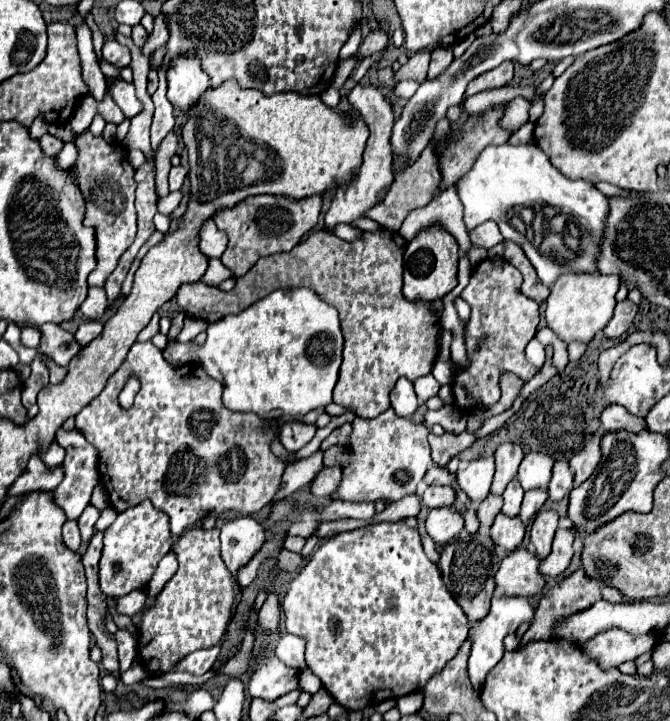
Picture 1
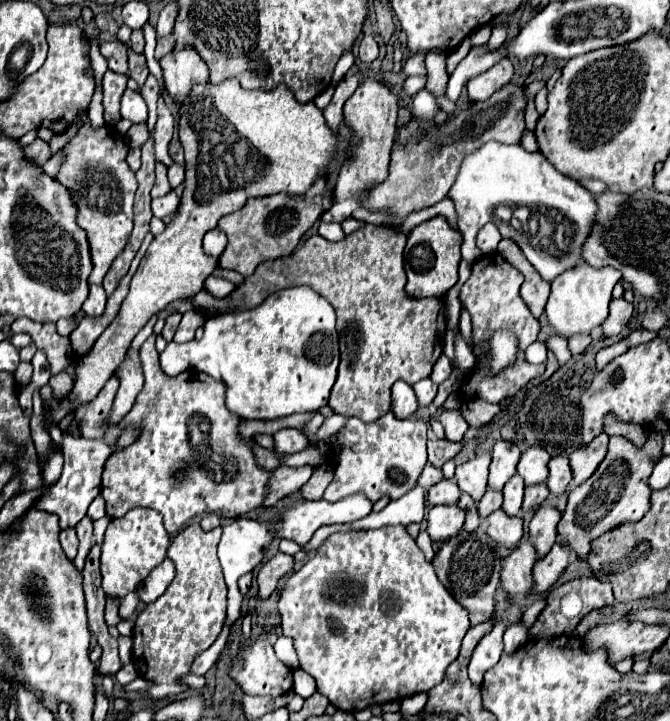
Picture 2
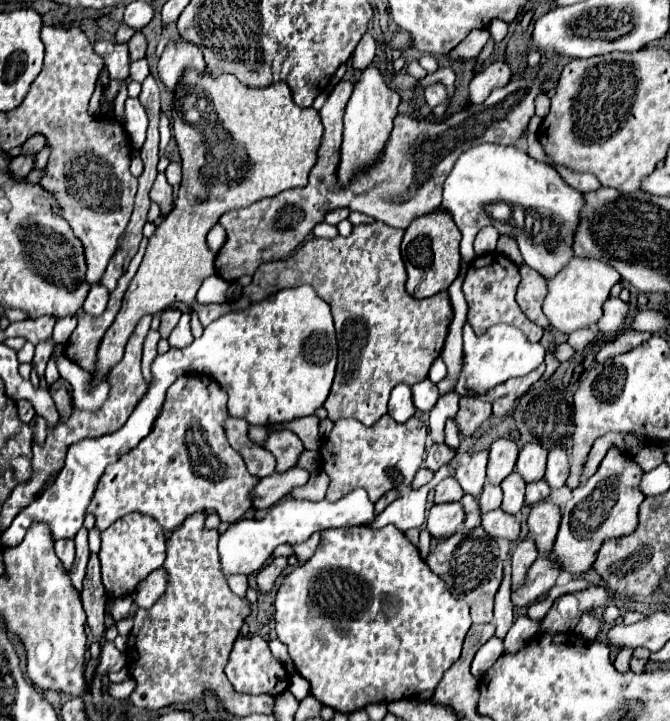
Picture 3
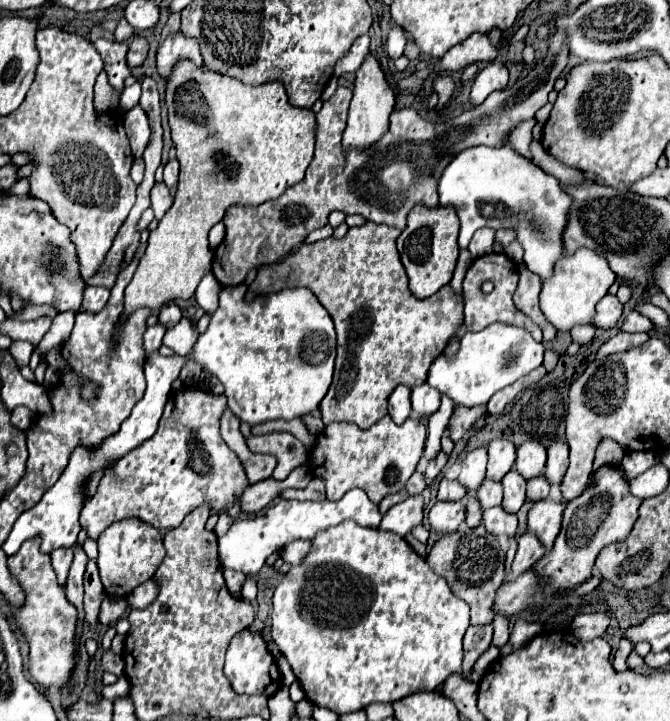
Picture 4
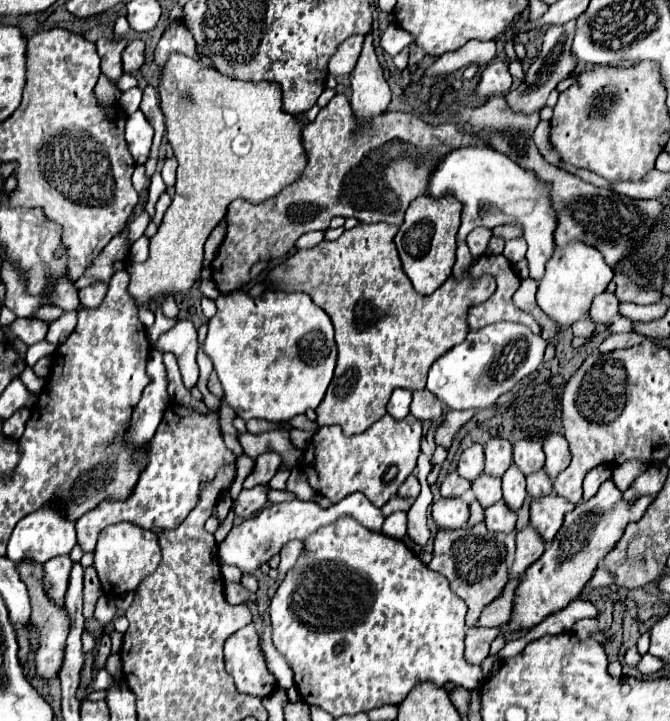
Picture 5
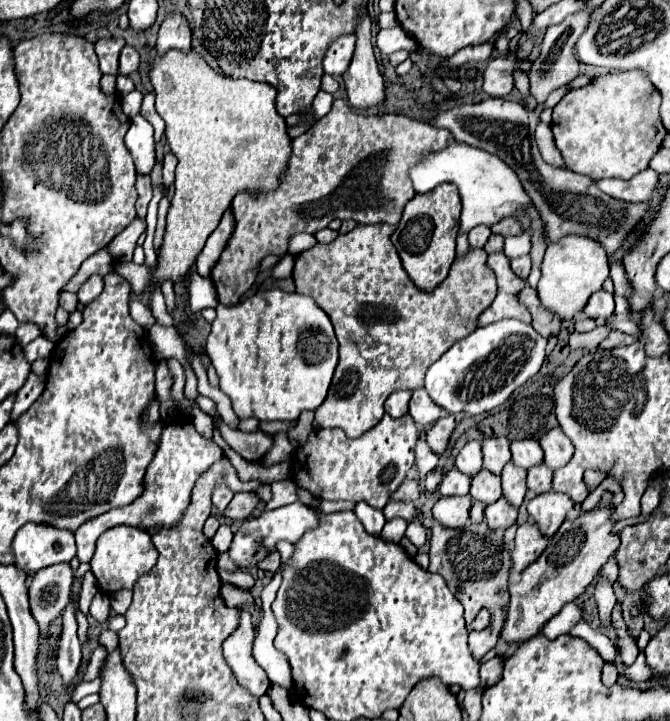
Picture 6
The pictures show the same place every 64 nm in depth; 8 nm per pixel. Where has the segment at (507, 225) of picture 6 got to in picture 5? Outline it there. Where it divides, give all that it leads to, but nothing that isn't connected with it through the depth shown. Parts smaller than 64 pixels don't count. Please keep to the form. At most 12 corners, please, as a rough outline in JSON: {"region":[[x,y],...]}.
{"region":[[498,226],[494,236],[512,240],[522,236],[520,226]]}

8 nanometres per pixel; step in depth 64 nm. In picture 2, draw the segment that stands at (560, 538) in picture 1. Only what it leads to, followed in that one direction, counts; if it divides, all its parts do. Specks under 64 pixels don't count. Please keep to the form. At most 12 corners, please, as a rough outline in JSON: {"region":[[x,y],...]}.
{"region":[[558,536],[534,566],[534,592],[548,592],[570,564],[572,548]]}

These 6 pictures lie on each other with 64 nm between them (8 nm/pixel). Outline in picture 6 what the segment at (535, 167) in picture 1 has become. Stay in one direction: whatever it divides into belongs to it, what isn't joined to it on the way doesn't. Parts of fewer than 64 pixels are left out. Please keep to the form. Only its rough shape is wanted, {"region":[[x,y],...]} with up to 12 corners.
{"region":[[470,144],[428,154],[416,192],[460,190],[460,234],[524,214],[536,288],[546,226],[516,172]]}

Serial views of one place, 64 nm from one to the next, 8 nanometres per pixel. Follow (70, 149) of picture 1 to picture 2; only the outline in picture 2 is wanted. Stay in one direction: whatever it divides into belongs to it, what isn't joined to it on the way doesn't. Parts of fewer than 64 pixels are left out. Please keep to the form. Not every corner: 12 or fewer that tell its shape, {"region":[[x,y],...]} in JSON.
{"region":[[58,150],[44,166],[46,174],[56,174],[62,166],[64,154]]}

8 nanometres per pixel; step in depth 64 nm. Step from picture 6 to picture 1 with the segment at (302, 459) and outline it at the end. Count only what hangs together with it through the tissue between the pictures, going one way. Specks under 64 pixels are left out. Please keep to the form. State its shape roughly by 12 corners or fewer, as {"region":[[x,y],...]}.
{"region":[[392,408],[352,422],[332,498],[402,500],[430,458],[428,430]]}

